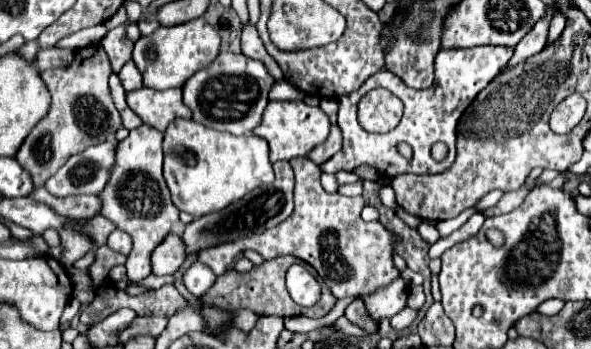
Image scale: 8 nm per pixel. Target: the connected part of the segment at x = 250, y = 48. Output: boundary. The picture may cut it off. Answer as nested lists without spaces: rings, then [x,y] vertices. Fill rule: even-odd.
[[[247,24],[247,28],[243,28],[243,34],[241,34],[241,50],[243,50],[245,56],[261,60],[261,62],[267,66],[267,70],[269,70],[269,74],[273,76],[275,82],[283,80],[281,68],[279,68],[277,62],[267,54],[267,50],[265,50],[265,46],[263,46],[263,42],[261,42],[257,30],[255,30],[255,26],[251,26],[251,24]]]

